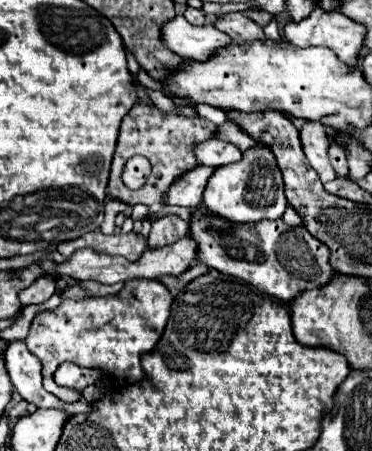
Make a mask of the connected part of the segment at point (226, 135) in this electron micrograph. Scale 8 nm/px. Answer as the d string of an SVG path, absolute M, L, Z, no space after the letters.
M226 121L218 126L215 138L236 145L241 152L244 152L246 149L250 149L250 147L256 145L254 139L244 131L241 131L241 129L231 121Z

